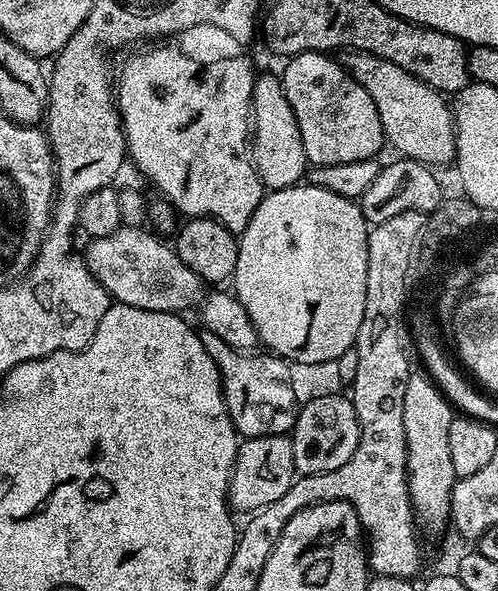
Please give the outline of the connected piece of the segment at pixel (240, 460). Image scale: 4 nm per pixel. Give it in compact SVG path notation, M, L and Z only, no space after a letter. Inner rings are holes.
M278 433L240 440L235 456L235 470L231 472L231 481L227 484L230 508L235 511L240 509L243 515L250 515L257 509L269 507L269 503L281 499L281 495L289 491L296 476L290 436Z

